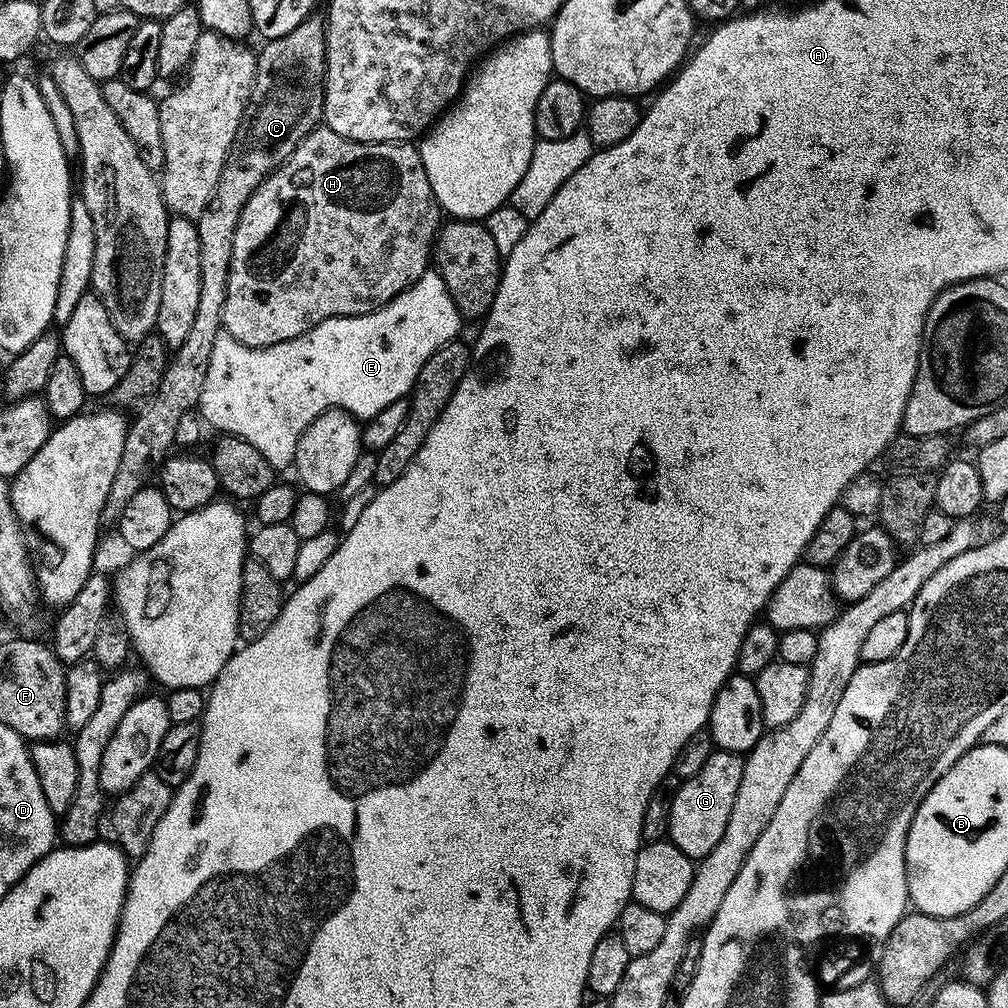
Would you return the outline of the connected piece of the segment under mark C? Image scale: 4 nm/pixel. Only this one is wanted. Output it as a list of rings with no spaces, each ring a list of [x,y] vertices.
[[[313,14],[307,16],[298,26],[294,26],[294,30],[290,30],[290,34],[282,34],[282,38],[274,38],[267,41],[263,46],[264,49],[259,49],[256,58],[256,81],[250,90],[250,98],[248,105],[244,111],[244,117],[240,123],[238,134],[234,138],[232,148],[228,152],[228,157],[224,163],[224,169],[220,177],[222,178],[267,178],[267,176],[276,168],[281,168],[284,163],[290,158],[290,154],[294,154],[294,150],[302,142],[302,138],[306,138],[306,134],[310,134],[315,128],[321,127],[324,118],[324,63],[326,62],[326,54],[324,53],[324,29],[326,20],[323,15]]]

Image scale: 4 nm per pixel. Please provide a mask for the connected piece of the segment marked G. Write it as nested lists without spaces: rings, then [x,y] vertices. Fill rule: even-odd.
[[[714,750],[710,758],[706,758],[702,770],[683,780],[674,794],[666,836],[671,844],[678,846],[678,850],[682,850],[682,854],[689,856],[693,862],[699,862],[710,854],[710,850],[714,850],[714,846],[726,832],[734,798],[741,785],[744,762],[745,757],[741,753]]]

